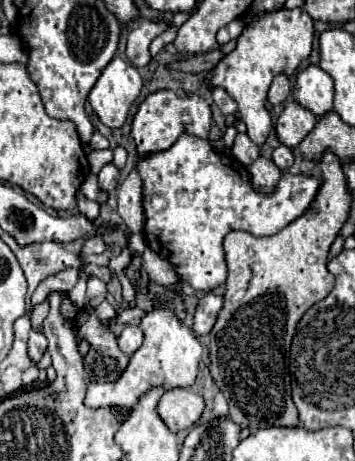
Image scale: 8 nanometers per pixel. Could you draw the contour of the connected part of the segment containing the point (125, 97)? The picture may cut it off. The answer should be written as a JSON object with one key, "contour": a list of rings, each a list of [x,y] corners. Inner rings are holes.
{"contour":[[[114,57],[94,83],[88,101],[106,127],[122,127],[130,105],[140,95],[142,79],[132,63]]]}

